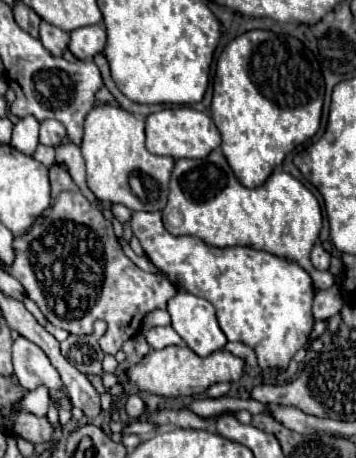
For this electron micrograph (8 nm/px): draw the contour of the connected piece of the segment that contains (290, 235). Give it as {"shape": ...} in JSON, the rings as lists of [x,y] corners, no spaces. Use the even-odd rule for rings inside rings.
{"shape":[[[214,149],[204,159],[178,159],[170,177],[170,197],[164,217],[172,209],[182,213],[182,223],[178,227],[166,223],[166,229],[172,235],[200,237],[214,247],[246,245],[260,249],[288,261],[296,261],[309,273],[318,290],[329,289],[324,285],[332,286],[334,283],[335,278],[330,272],[318,271],[310,265],[310,251],[322,227],[320,203],[298,179],[284,171],[274,171],[264,185],[246,189],[228,167],[220,149]]]}

